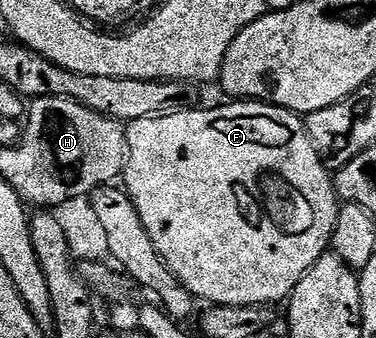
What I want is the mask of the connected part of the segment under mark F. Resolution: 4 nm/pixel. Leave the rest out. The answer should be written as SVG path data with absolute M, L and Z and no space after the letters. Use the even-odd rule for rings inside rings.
M236 99L228 104L232 105L220 105L217 109L208 109L209 107L187 109L165 117L147 117L131 122L126 129L128 156L122 174L122 185L131 197L142 219L142 227L146 227L154 247L160 253L160 258L170 267L172 274L192 292L193 297L213 305L272 307L275 306L275 301L283 302L291 297L292 288L300 282L302 275L306 275L306 271L319 257L325 256L336 226L338 212L336 186L333 174L324 166L324 160L320 158L318 151L314 151L314 143L310 143L308 126L302 120L301 114L291 113L288 109L269 105L263 101Z

